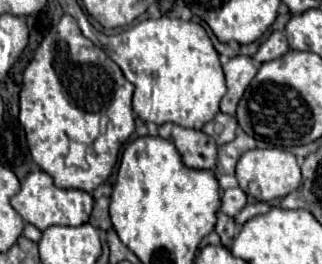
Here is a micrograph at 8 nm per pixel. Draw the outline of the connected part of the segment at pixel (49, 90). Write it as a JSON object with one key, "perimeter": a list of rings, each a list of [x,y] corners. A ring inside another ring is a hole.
{"perimeter":[[[62,16],[62,20],[56,24],[56,30],[50,32],[48,38],[44,38],[32,62],[24,70],[20,87],[20,124],[26,130],[26,140],[32,160],[56,180],[58,188],[80,188],[84,192],[92,192],[96,186],[104,184],[118,162],[122,144],[135,130],[135,116],[132,109],[134,84],[124,78],[120,66],[112,62],[102,48],[92,44],[88,38],[84,38],[72,16]],[[74,118],[76,124],[82,126],[88,124],[86,118],[94,118],[92,124],[96,124],[96,138],[92,144],[88,144],[88,164],[90,164],[88,170],[76,166],[64,166],[64,132],[68,130],[66,122]]]}

